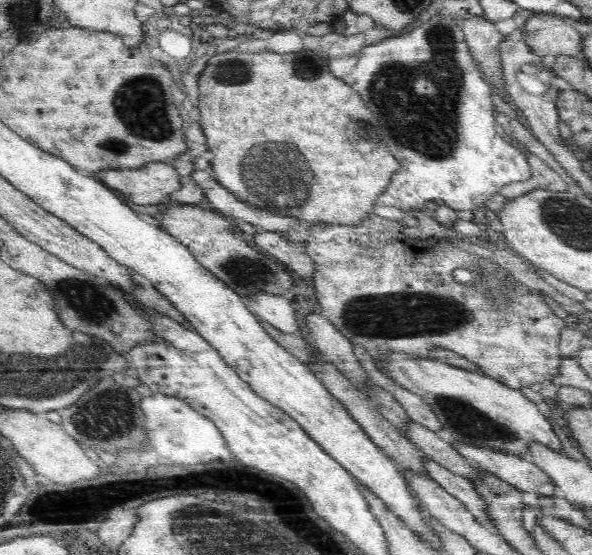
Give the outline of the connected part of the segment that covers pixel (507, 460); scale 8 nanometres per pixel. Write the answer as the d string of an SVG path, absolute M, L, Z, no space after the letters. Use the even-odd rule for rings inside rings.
M455 441L452 445L464 458L521 490L522 493L536 492L540 496L557 496L555 482L532 461L460 441Z

